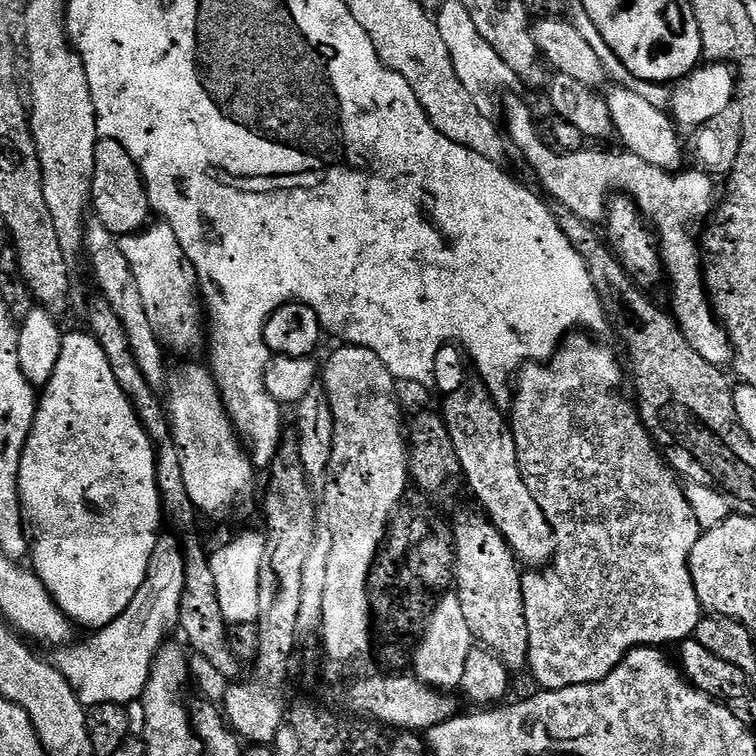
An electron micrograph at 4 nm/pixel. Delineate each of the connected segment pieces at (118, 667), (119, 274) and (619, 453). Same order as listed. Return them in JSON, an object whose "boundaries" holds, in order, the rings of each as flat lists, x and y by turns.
{"boundaries":[[[161,535,152,552,146,578,134,594,134,602,114,622,105,628,93,631,88,644,73,642,60,646,50,657,51,663,74,690,85,709,99,704,122,704,139,701,156,651,165,641,168,631,180,623,180,602,184,585,184,549,175,535]],[[92,222,87,225,84,233,84,248,92,262,96,284,100,287,99,295,122,321,122,327,126,329,126,338,130,338,130,350,134,350,134,358,138,358,138,366,141,367,142,374,146,374,146,382,150,382,152,388,163,389,170,375,169,365,164,365,166,349,154,334,154,326,150,326,150,317,146,314,146,305,142,303,142,293,138,291,134,270,130,270,130,261,126,259,126,254,122,254,118,237,106,230,106,226]],[[577,330,564,337,551,360,525,364,515,377,514,399,510,404,510,409,512,408,510,423,512,432,516,435,520,473,526,486,530,486,530,494,534,494,534,502,542,506,542,514,546,514,556,539,556,553,552,556,551,564,543,570,525,571,522,576,526,626,530,630,527,671,532,672,533,678,540,683,539,687,544,690,598,682,616,669,618,662,622,662,622,658,631,648,668,646,664,644,679,645,695,633,698,622,702,619,700,599,694,590,688,565,702,526,696,521,696,515,690,506,685,489,683,487,680,489,681,481,658,455,657,445,649,429,642,423,639,411,633,405,631,408,628,404,616,404,620,400,616,391,619,390,620,383,626,380,626,372,622,364,620,369,615,354,606,345,599,344,596,340,599,339,595,335]]]}

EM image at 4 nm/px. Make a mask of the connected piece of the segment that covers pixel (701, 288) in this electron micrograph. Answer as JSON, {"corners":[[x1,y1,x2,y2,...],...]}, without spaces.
{"corners":[[508,94,504,100,504,124,507,139,524,155,526,163,532,167,534,175,540,179,540,184,553,196,559,207,566,210,574,210,578,218,587,220,589,224,596,226,605,219,606,209,614,194,623,194,632,197,632,200,640,208,640,213,645,220,652,225,659,241,662,259,664,261,664,271,667,283,672,283,672,308,670,315,676,320,676,325,682,330,686,342,706,358,706,362,717,366,724,366,733,359,734,349,728,340,727,331,716,319,711,304,708,302,708,289,704,286,704,269,702,267,702,252,698,247,698,240,692,237,692,224,696,224,700,219,711,217,718,204,716,196,716,184,711,175,704,170,681,170,679,172,667,172,658,166,650,166,650,162,642,162,638,154,627,150,616,152,588,152,581,150,575,154,561,154,547,139,540,137,540,128,536,125,536,120,532,117,532,108,520,97,520,94]]}

